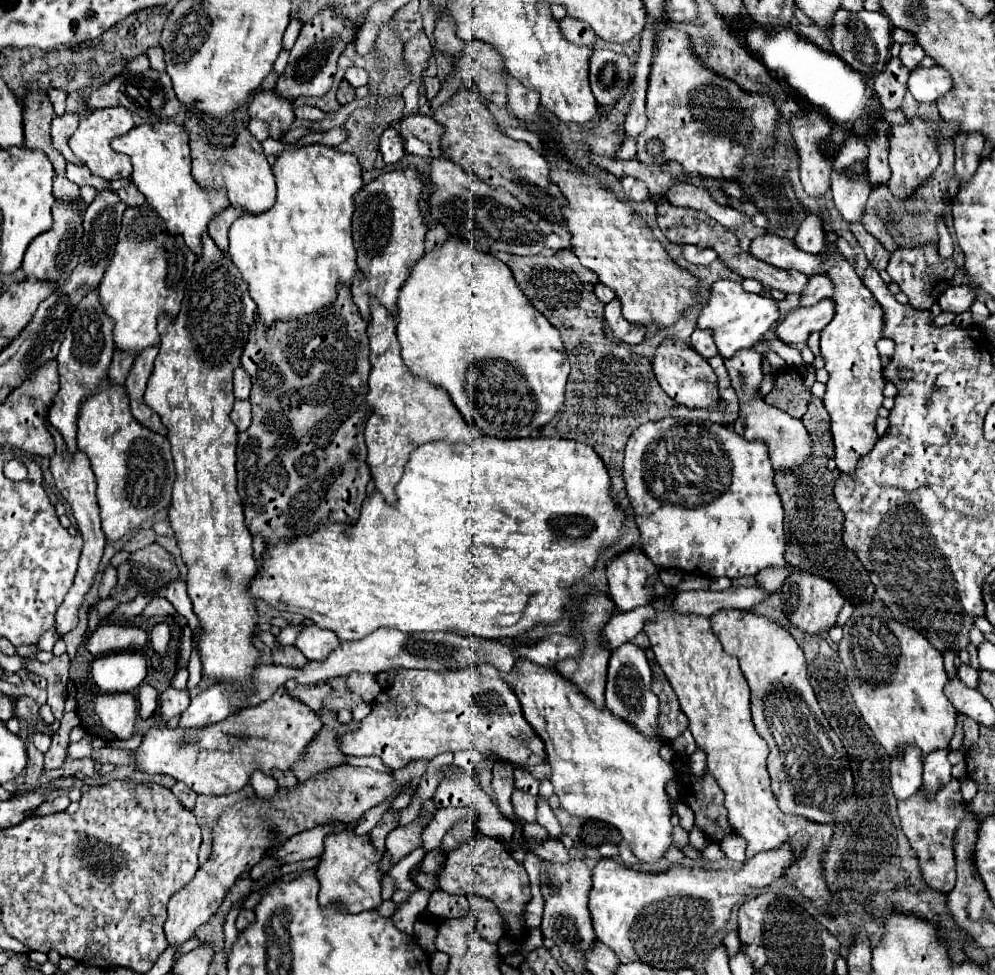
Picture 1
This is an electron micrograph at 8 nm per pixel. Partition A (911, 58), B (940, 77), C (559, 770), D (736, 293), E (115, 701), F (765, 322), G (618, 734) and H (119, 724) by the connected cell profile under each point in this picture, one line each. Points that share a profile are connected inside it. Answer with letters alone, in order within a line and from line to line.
A
B
C G
D F
E H

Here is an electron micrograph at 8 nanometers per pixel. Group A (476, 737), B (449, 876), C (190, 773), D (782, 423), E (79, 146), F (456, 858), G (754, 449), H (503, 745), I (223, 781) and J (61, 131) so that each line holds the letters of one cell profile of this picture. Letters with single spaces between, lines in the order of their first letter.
A H
B F
C I
D
E
G
J

